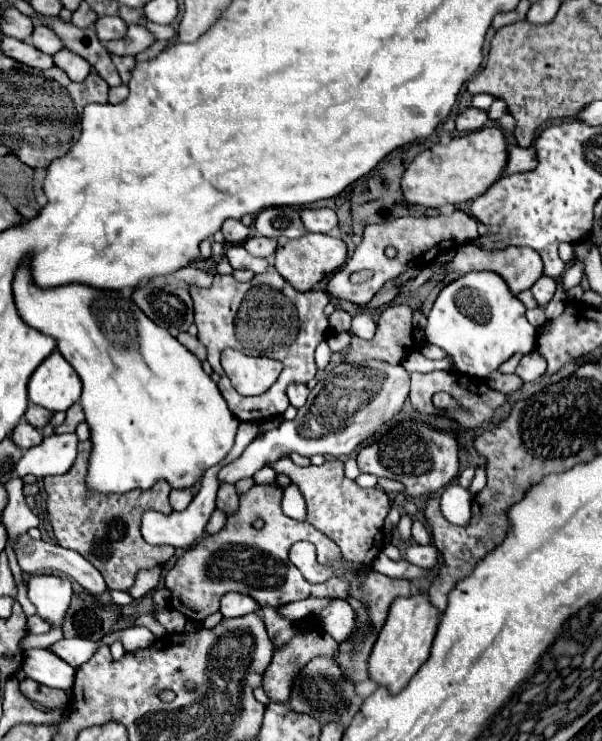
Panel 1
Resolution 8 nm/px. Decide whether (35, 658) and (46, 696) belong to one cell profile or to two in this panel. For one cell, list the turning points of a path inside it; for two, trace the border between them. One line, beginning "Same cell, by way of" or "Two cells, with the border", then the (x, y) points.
Two cells, with the border (25, 677), (33, 679), (34, 681), (41, 683), (42, 685), (46, 685), (46, 687), (53, 687), (54, 689), (63, 689), (67, 692)

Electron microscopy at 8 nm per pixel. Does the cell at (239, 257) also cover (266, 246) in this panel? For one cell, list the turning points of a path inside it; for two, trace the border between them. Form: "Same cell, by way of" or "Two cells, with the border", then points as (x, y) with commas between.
Two cells, with the border (243, 244), (244, 249), (246, 249), (246, 251), (248, 251), (250, 255), (253, 255), (257, 258), (266, 258)

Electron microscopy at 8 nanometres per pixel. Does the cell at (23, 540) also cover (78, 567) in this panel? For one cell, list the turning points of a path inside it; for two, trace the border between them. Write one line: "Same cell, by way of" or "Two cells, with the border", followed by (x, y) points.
Same cell, by way of (60, 551)

